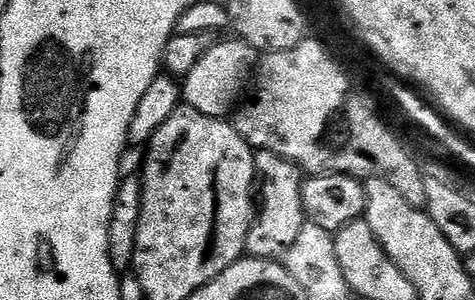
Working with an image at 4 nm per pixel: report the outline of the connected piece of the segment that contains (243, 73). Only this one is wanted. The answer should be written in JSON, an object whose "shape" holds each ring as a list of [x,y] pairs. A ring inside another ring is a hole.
{"shape":[[[218,41],[217,45],[211,48],[211,52],[207,52],[207,56],[200,58],[195,68],[191,68],[191,72],[185,75],[183,79],[184,105],[195,108],[212,118],[228,119],[234,113],[235,107],[242,101],[241,93],[244,92],[245,85],[247,85],[247,90],[254,77],[259,54],[245,42],[232,41]]]}

